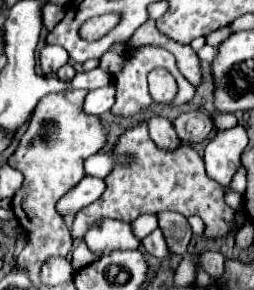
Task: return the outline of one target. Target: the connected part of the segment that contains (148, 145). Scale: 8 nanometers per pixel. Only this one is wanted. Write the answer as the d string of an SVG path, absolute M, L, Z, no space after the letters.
M142 121L132 131L124 133L116 145L120 153L136 153L136 161L128 167L116 167L106 177L106 191L94 203L82 207L76 213L70 235L72 239L82 239L86 229L102 217L116 217L122 221L134 221L142 213L176 211L184 217L200 215L206 223L206 237L224 237L236 231L236 211L224 201L224 189L206 175L203 158L190 146L182 145L174 151L166 151L154 145L148 135L148 125Z

